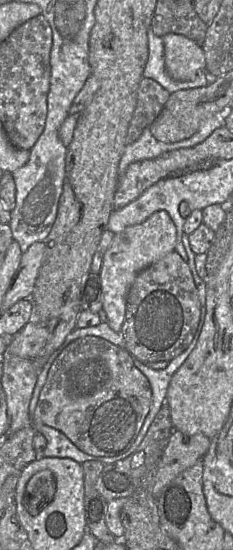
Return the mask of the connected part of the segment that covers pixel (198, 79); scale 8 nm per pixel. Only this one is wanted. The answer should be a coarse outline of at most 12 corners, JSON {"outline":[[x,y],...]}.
{"outline":[[148,35],[148,59],[143,76],[170,94],[209,85],[205,71],[187,81],[166,72],[162,37]]}

